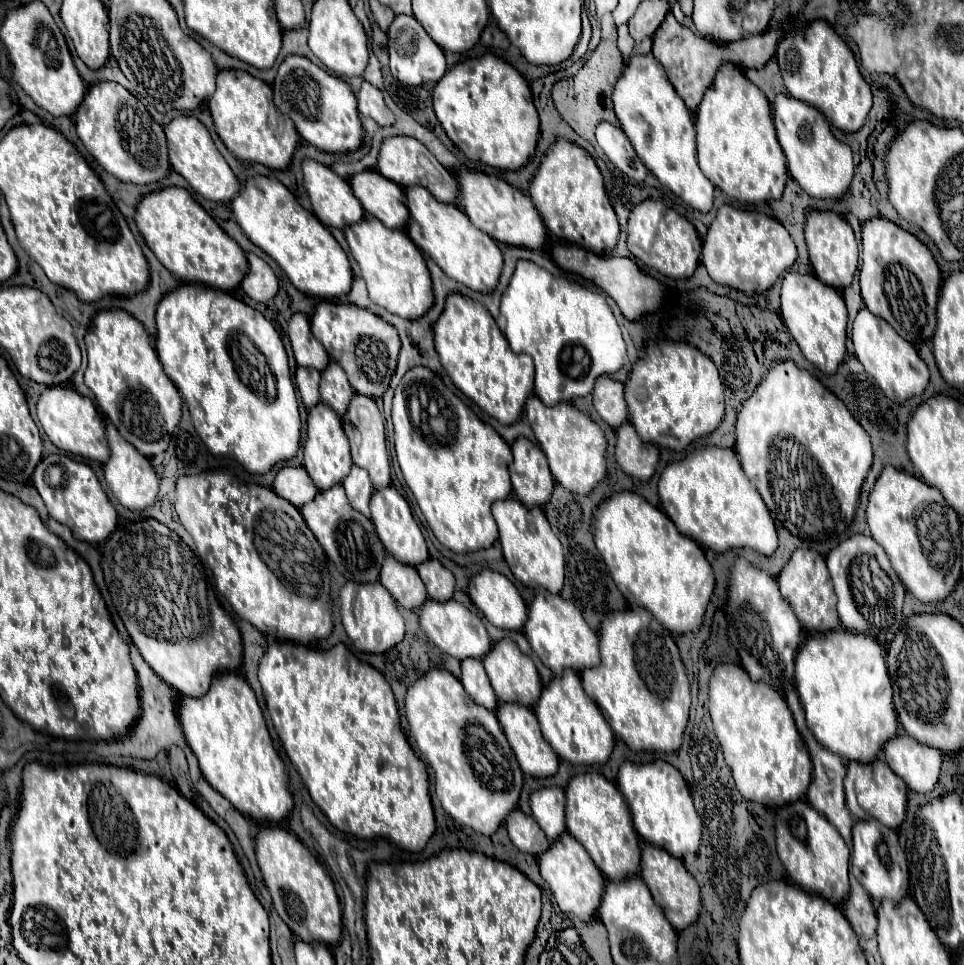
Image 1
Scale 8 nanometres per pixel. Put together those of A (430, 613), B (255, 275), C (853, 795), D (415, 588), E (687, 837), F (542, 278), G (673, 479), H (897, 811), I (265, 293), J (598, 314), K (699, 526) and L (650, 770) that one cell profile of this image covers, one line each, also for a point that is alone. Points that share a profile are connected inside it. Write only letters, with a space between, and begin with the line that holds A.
A
B I
C H
D
E L
F J
G K

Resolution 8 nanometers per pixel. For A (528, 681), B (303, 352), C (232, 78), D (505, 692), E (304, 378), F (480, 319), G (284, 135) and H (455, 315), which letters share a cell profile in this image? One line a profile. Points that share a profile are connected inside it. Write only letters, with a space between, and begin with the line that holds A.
A D
B
C G
E
F H

